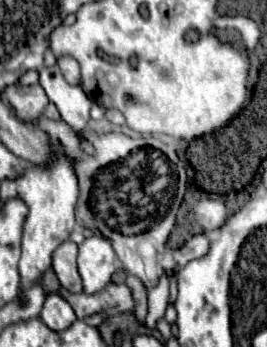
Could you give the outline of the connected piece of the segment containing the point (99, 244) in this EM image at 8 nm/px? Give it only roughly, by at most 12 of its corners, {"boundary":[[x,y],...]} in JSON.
{"boundary":[[104,237],[80,245],[78,273],[86,295],[100,293],[116,271]]}

